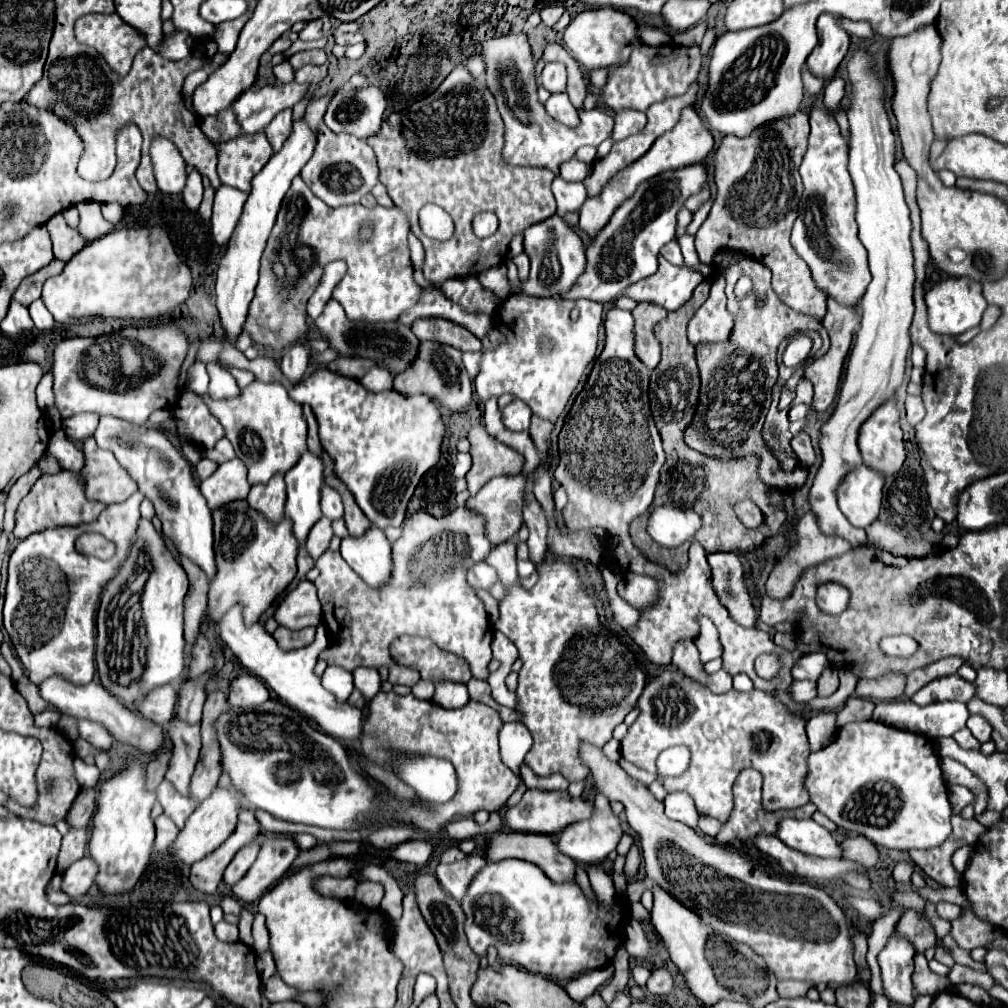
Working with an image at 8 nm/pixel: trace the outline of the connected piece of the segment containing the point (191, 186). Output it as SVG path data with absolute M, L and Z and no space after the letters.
M199 172L189 174L187 186L185 186L185 190L183 190L183 204L185 204L189 210L197 210L199 204L201 204L201 198L203 198L201 174L199 174Z

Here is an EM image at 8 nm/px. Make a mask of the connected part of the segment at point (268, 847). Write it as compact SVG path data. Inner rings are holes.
M285 836L265 840L255 864L243 880L231 888L231 894L247 904L257 902L289 870L291 862L297 858L297 852L299 848Z

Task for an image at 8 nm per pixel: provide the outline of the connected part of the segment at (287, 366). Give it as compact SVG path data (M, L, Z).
M295 344L283 352L279 366L281 366L281 372L287 376L287 380L297 384L307 370L307 362L309 362L307 350L301 344Z

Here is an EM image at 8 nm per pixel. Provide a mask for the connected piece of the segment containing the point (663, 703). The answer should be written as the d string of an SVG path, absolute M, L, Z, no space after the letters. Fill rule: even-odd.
M669 668L645 686L637 706L641 708L641 714L629 726L625 738L621 740L621 756L643 770L657 774L655 760L665 748L675 744L687 746L691 750L691 764L687 772L675 780L665 780L665 788L669 792L677 792L677 790L689 792L691 798L695 800L697 810L703 816L717 818L723 824L729 820L731 806L733 806L731 788L737 774L745 768L755 768L763 774L763 810L765 812L795 810L809 802L809 794L803 786L803 780L807 774L807 756L811 752L809 740L805 734L807 720L803 716L795 716L793 712L787 712L787 708L783 708L783 704L779 704L779 700L775 700L771 694L761 690L751 690L751 692L731 690L727 694L713 694L697 680L691 680L683 676L679 670Z

